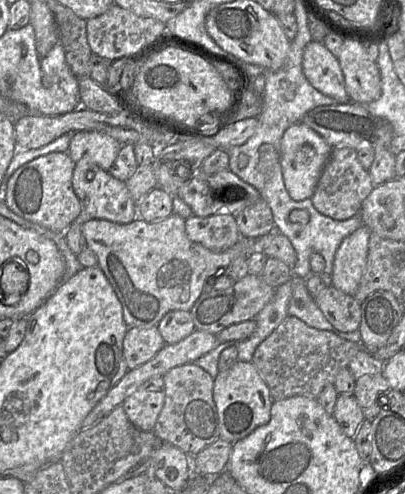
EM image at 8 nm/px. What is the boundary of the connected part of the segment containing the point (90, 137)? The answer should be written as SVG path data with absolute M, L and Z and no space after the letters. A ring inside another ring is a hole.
M81 131L72 135L67 152L75 163L80 159L88 159L108 171L121 146L116 139L105 133Z

